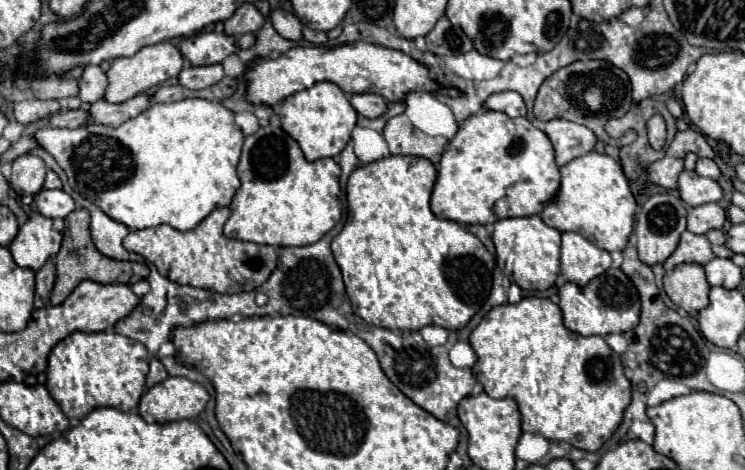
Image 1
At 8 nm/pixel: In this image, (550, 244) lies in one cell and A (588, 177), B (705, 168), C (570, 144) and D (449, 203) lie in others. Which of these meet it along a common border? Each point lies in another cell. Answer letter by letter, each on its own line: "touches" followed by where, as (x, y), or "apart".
A: touches (549, 225)
B: apart
C: apart
D: touches (516, 216)

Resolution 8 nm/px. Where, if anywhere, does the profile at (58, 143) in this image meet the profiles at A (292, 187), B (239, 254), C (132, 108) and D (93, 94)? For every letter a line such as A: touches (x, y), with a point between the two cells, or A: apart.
A: touches (236, 173)
B: touches (179, 229)
C: touches (121, 123)
D: apart

